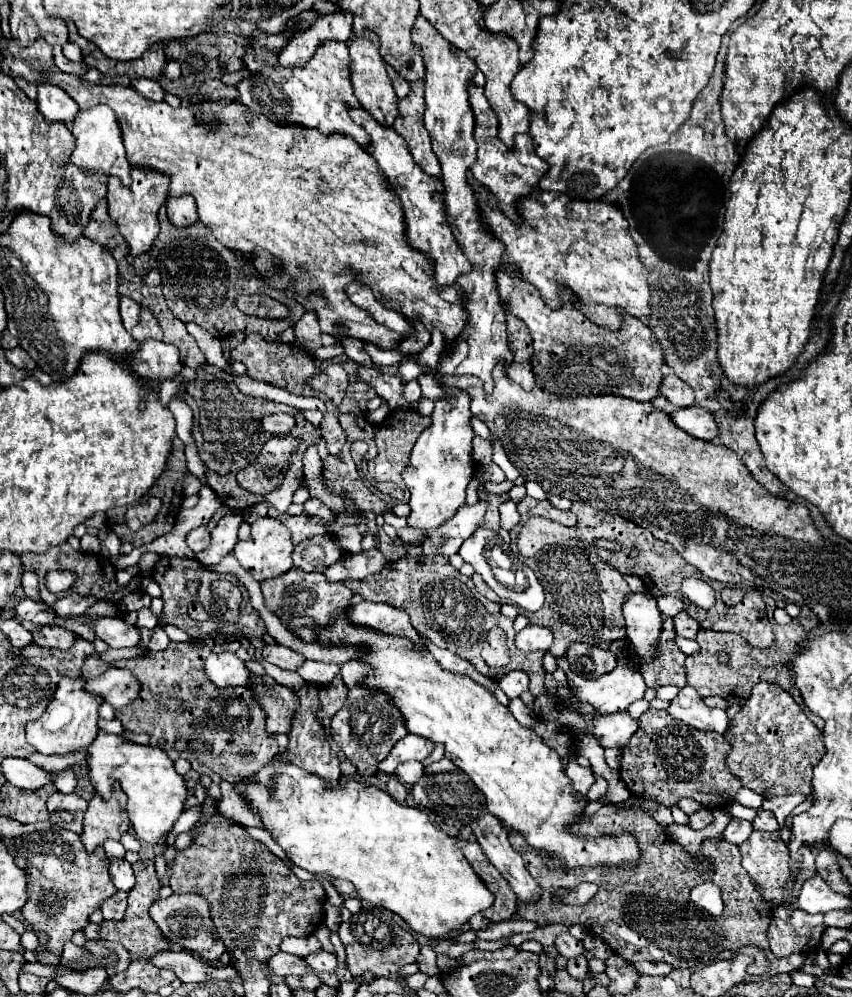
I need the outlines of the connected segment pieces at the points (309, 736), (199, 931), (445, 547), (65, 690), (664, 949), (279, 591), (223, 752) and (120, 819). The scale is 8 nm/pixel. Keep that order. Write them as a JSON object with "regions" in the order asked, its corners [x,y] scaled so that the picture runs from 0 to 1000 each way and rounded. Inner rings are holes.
{"regions":[[[[358,685],[346,697],[351,701],[351,709],[349,709],[349,715],[346,715],[346,721],[344,721],[344,727],[339,733],[337,753],[330,755],[327,759],[353,769],[353,771],[358,771],[360,775],[379,779],[386,787],[391,787],[400,781],[400,773],[398,773],[398,761],[396,761],[393,753],[386,749],[381,731],[379,731],[377,723],[372,721],[372,715],[379,711],[377,703],[374,703],[374,689],[370,685]]],[[[201,898],[196,902],[184,902],[175,912],[177,922],[184,926],[189,936],[203,946],[217,950],[222,956],[245,964],[257,962],[264,954],[262,946],[250,938],[250,926],[245,918],[245,908],[236,898]]],[[[560,503],[558,507],[541,507],[541,511],[536,511],[536,515],[527,523],[522,523],[522,527],[501,533],[501,543],[496,545],[496,557],[499,559],[534,557],[541,545],[567,523],[569,513],[572,513],[572,503]]],[[[74,679],[67,687],[67,693],[62,697],[62,703],[58,705],[58,709],[53,711],[53,715],[43,721],[32,725],[29,733],[32,733],[32,743],[53,757],[60,755],[86,755],[93,753],[97,749],[104,749],[109,745],[109,741],[114,739],[114,723],[116,723],[116,707],[123,701],[119,697],[104,695],[100,693],[100,681],[93,679]]],[[[708,807],[691,823],[675,827],[677,836],[689,838],[727,838],[743,836],[748,840],[752,852],[752,866],[748,870],[680,870],[680,872],[642,872],[642,860],[630,856],[619,844],[600,834],[600,848],[612,856],[616,870],[635,888],[635,902],[623,908],[612,908],[609,918],[614,922],[630,924],[635,928],[642,926],[661,926],[673,928],[680,926],[689,930],[691,936],[712,944],[719,956],[729,958],[734,964],[781,964],[797,972],[818,972],[823,966],[835,964],[844,954],[867,952],[874,948],[891,950],[898,958],[903,956],[900,946],[900,930],[907,922],[905,908],[896,904],[888,896],[881,880],[870,870],[867,850],[853,846],[851,842],[827,842],[823,858],[839,868],[835,884],[846,891],[850,904],[850,914],[846,920],[830,920],[823,912],[818,912],[809,904],[809,896],[813,890],[824,886],[831,880],[820,878],[816,872],[816,862],[802,850],[792,848],[778,831],[769,825],[750,809],[727,809]],[[773,856],[778,860],[773,860]],[[691,884],[703,890],[703,894],[687,908],[665,908],[651,906],[649,894],[654,892],[673,892],[680,886]]],[[[349,569],[339,571],[330,579],[309,583],[306,593],[311,599],[311,609],[325,617],[335,629],[339,629],[339,623],[344,623],[344,619],[363,619],[370,627],[374,627],[374,623],[393,623],[405,615],[414,599],[414,593],[403,583],[388,585],[384,579],[379,579],[379,575],[360,575]]],[[[200,644],[194,653],[170,653],[156,661],[140,661],[135,665],[126,665],[109,655],[97,665],[97,679],[114,679],[128,667],[156,673],[168,689],[156,705],[135,713],[135,719],[142,721],[144,729],[156,735],[173,735],[177,739],[177,747],[194,753],[198,759],[201,747],[215,743],[210,757],[219,757],[219,753],[234,755],[231,759],[241,763],[259,781],[273,785],[273,779],[278,777],[273,771],[273,759],[292,753],[299,757],[297,763],[306,771],[320,761],[320,757],[327,755],[327,751],[323,739],[311,733],[309,713],[288,689],[257,691],[241,679],[238,663],[248,652],[245,648]]],[[[133,787],[130,801],[121,801],[116,795],[109,795],[104,809],[100,813],[95,844],[107,856],[114,848],[121,848],[123,842],[137,842],[151,829],[147,815],[147,795],[140,787]]]]}

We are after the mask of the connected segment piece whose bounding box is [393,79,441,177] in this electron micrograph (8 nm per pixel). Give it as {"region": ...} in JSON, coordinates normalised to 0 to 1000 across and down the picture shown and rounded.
{"region":[[[485,81],[482,91],[478,97],[468,99],[468,115],[466,121],[461,123],[461,129],[471,133],[471,137],[478,141],[480,151],[487,159],[487,163],[504,176],[515,178],[518,176],[518,163],[513,161],[508,149],[506,149],[506,139],[504,131],[496,125],[496,109],[499,109],[499,99],[496,99],[496,81]]]}

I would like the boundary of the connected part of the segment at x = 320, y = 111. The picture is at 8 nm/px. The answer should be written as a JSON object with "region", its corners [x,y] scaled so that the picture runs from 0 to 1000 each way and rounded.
{"region":[[[379,41],[358,65],[318,67],[309,63],[304,73],[288,77],[278,85],[281,101],[299,115],[311,115],[323,123],[353,123],[377,133],[412,135],[424,147],[433,143],[428,129],[410,117],[410,107],[421,107],[410,79],[410,51],[405,43]]]}

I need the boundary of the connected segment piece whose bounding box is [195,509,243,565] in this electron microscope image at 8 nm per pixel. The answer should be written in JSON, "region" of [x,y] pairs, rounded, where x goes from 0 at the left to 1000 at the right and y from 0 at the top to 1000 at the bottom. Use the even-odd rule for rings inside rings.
{"region":[[[269,511],[264,519],[255,525],[255,529],[248,533],[248,547],[231,555],[229,561],[238,567],[255,567],[264,557],[269,557],[278,545],[278,531],[285,523],[285,517],[281,511]]]}

